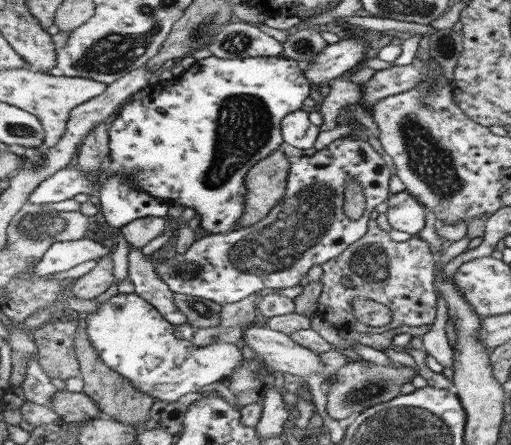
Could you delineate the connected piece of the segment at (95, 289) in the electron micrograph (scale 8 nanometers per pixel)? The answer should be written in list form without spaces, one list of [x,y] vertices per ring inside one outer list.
[[[102,257],[96,267],[80,277],[74,286],[71,286],[75,296],[82,299],[102,296],[116,282],[114,271],[115,264],[112,257]]]

